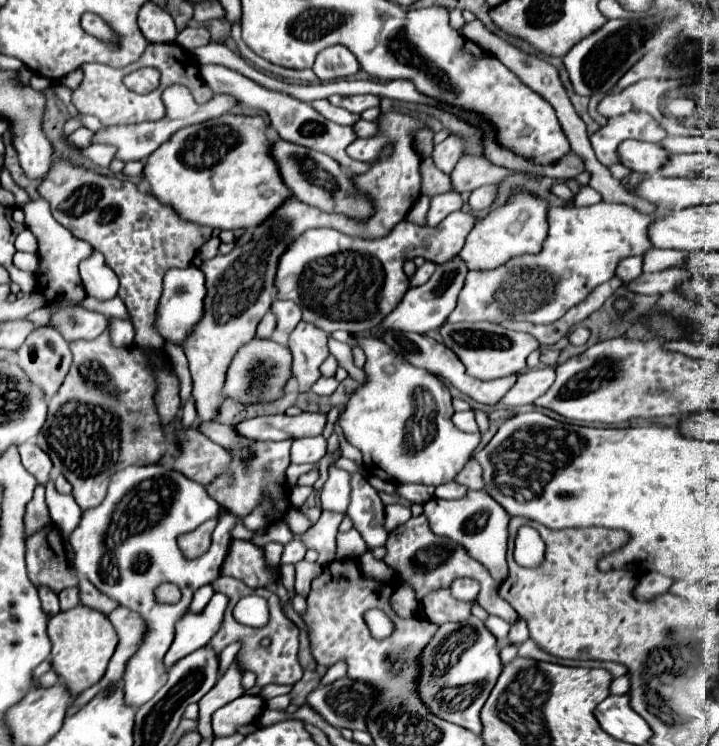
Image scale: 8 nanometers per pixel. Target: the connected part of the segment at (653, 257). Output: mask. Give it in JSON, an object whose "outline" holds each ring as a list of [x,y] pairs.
{"outline":[[[650,249],[644,253],[644,273],[656,273],[684,265],[688,259],[686,251],[676,249]]]}

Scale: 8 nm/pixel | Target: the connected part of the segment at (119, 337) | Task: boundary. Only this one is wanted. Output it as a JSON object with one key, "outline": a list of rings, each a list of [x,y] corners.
{"outline":[[[110,319],[112,325],[110,325],[110,337],[112,337],[112,343],[116,347],[128,347],[132,345],[132,339],[134,339],[134,327],[130,321],[120,321],[120,319]]]}

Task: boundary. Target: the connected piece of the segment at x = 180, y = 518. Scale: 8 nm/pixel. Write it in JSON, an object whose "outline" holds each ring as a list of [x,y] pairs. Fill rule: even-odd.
{"outline":[[[162,465],[126,467],[112,477],[102,505],[84,511],[80,525],[70,535],[68,543],[74,549],[74,571],[84,575],[98,591],[116,599],[122,607],[142,613],[148,623],[148,635],[138,653],[128,661],[122,679],[126,703],[134,709],[148,703],[148,699],[152,699],[166,683],[162,659],[174,641],[174,625],[188,613],[194,591],[220,575],[232,539],[230,529],[236,523],[232,513],[220,517],[218,527],[212,533],[210,553],[204,553],[198,559],[186,559],[176,541],[178,535],[194,531],[212,515],[218,515],[218,505],[200,483]],[[164,581],[180,587],[182,599],[176,605],[156,603],[152,591]]]}

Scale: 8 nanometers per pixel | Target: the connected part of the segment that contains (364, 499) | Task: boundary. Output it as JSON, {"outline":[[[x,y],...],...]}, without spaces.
{"outline":[[[352,475],[352,497],[346,515],[354,521],[354,529],[362,535],[368,549],[384,545],[388,531],[384,531],[384,503],[366,477]]]}

